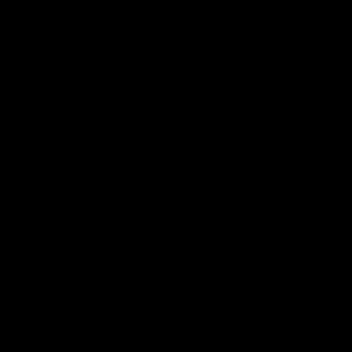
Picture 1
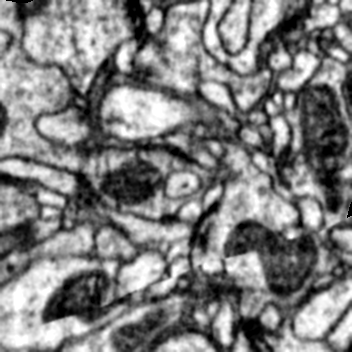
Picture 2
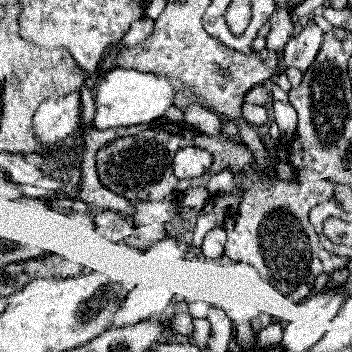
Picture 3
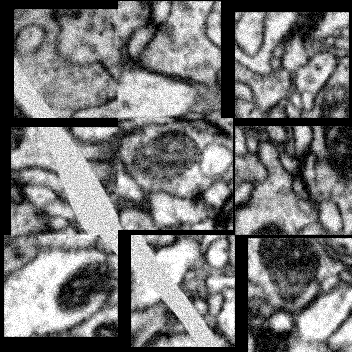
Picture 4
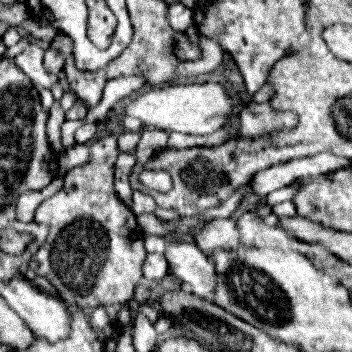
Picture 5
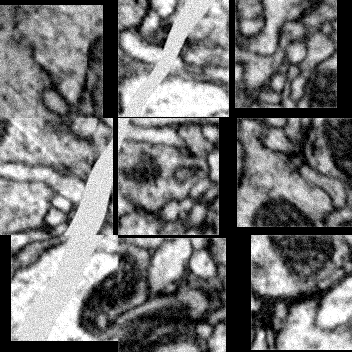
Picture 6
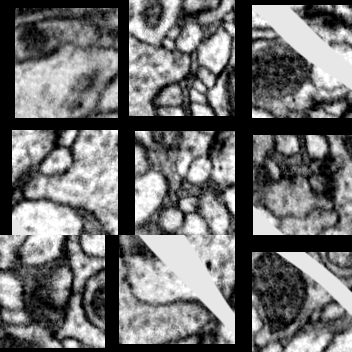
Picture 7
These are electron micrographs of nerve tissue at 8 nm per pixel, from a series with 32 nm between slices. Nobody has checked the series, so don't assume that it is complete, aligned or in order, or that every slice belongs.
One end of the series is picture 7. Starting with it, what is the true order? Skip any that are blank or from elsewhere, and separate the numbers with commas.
7, 3, 4, 2, 5, 6

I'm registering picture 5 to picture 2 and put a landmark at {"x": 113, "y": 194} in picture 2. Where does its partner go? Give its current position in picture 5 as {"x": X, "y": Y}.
{"x": 223, "y": 189}

